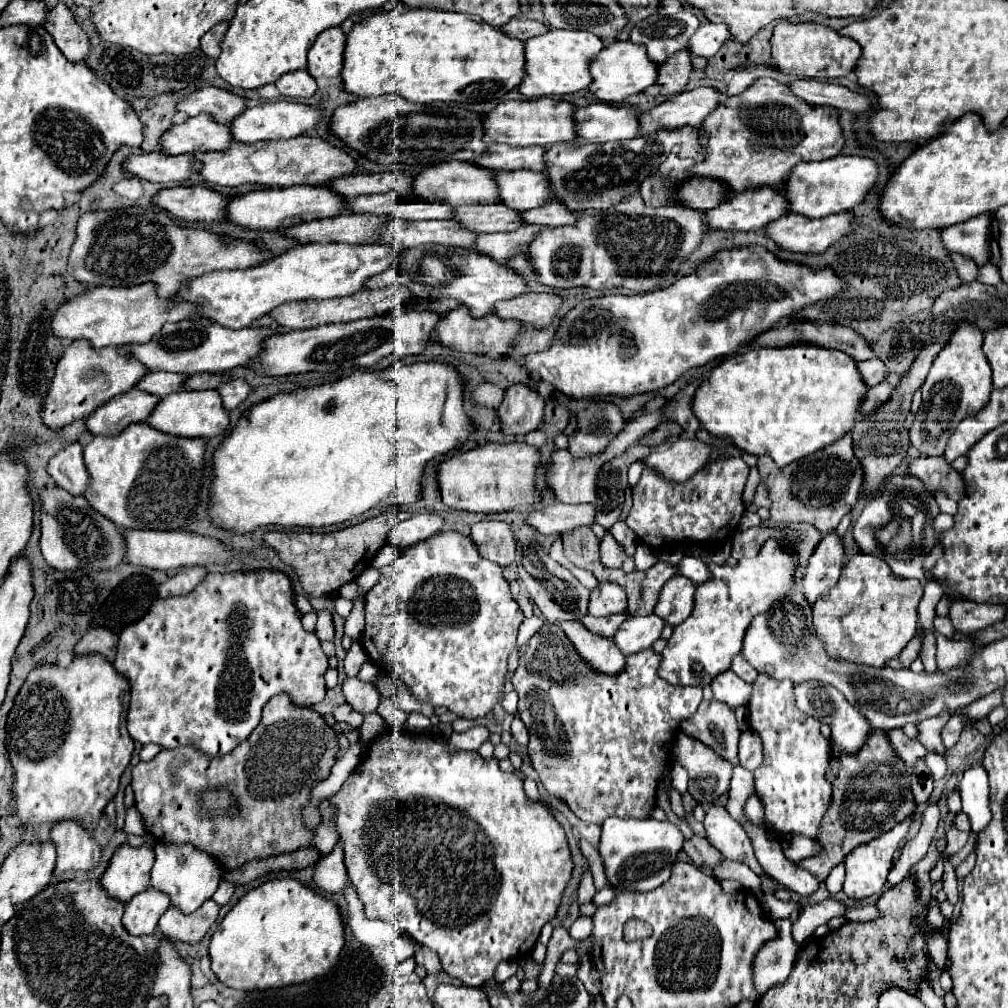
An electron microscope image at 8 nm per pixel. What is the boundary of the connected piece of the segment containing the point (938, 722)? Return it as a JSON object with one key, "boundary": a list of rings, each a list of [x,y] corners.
{"boundary":[[[942,711],[938,717],[930,717],[918,725],[918,741],[924,743],[928,751],[938,751],[938,753],[946,751],[940,741],[940,731],[948,723],[950,715],[952,715],[950,711]]]}

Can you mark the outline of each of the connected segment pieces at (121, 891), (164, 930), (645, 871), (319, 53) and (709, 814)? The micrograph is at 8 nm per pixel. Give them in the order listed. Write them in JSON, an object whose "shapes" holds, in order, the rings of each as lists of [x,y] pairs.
{"shapes":[[[[124,843],[114,851],[100,883],[110,897],[118,901],[130,901],[130,897],[150,885],[152,863],[154,851],[150,847],[144,845],[134,849]]],[[[212,899],[204,901],[196,913],[184,915],[176,907],[170,907],[158,921],[158,929],[162,937],[170,941],[182,941],[182,943],[198,943],[210,925],[216,921],[220,911],[220,905]]],[[[612,817],[602,825],[600,837],[600,857],[606,867],[606,877],[612,887],[618,891],[646,891],[660,887],[668,875],[664,877],[666,869],[670,869],[676,861],[678,851],[684,845],[684,835],[680,829],[670,821],[640,821],[640,819],[618,819]]],[[[340,27],[320,33],[308,51],[308,73],[312,77],[340,77],[344,65],[346,35]]],[[[712,805],[706,811],[704,817],[704,827],[706,827],[706,835],[712,847],[716,847],[726,859],[734,859],[734,861],[742,861],[748,867],[752,867],[752,871],[757,875],[765,875],[769,877],[760,863],[754,857],[752,851],[752,843],[748,841],[746,831],[742,829],[742,825],[738,821],[734,821],[726,807],[722,805]]]]}

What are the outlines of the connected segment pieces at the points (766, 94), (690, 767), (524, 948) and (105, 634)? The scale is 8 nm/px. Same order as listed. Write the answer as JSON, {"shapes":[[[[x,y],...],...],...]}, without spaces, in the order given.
{"shapes":[[[[756,79],[752,87],[748,87],[744,93],[734,95],[726,101],[722,101],[712,115],[708,115],[708,121],[704,121],[704,131],[710,141],[708,149],[710,155],[706,161],[694,165],[690,173],[712,177],[718,181],[728,183],[732,191],[742,189],[754,189],[754,187],[778,187],[782,189],[792,175],[792,169],[802,161],[824,161],[828,157],[836,157],[844,149],[844,133],[840,127],[840,111],[832,107],[814,107],[806,101],[800,101],[798,97],[792,97],[792,91],[788,85],[782,85],[774,79]]],[[[678,733],[672,743],[672,755],[688,771],[688,793],[698,803],[712,803],[724,795],[724,791],[728,791],[732,765],[708,745],[684,733]]],[[[388,729],[368,745],[368,749],[364,751],[362,763],[354,769],[354,773],[348,777],[344,787],[334,797],[330,797],[330,801],[338,807],[336,825],[338,825],[340,839],[344,841],[344,865],[360,901],[364,903],[366,917],[386,921],[406,931],[416,943],[436,951],[440,957],[442,969],[450,977],[462,979],[464,985],[480,987],[484,981],[494,977],[494,971],[500,965],[500,961],[516,961],[530,955],[540,937],[540,929],[556,917],[574,867],[566,833],[544,803],[532,801],[526,797],[522,789],[522,775],[500,771],[496,757],[484,759],[478,751],[448,753],[438,735],[426,737],[426,733],[420,735],[420,733],[400,731],[400,729],[392,729],[392,731]]],[[[92,627],[88,629],[88,633],[76,643],[74,651],[80,655],[86,653],[100,653],[104,655],[108,661],[114,661],[116,657],[116,645],[118,645],[118,635],[110,629],[104,627]]]]}

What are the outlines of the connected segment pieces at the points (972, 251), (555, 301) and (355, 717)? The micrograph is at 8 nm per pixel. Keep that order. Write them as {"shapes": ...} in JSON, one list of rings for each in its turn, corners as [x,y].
{"shapes":[[[[984,213],[964,223],[942,229],[944,245],[950,249],[950,253],[966,255],[974,259],[978,265],[988,263],[990,261],[990,245],[988,245],[990,219],[992,213]]],[[[526,293],[524,297],[496,305],[496,313],[504,319],[518,319],[524,325],[532,323],[534,327],[548,327],[560,311],[560,305],[562,297],[556,293]]],[[[348,703],[336,707],[332,715],[334,715],[334,719],[336,719],[338,723],[346,723],[346,725],[352,725],[352,727],[360,727],[362,721],[364,721],[364,715],[358,713],[358,711],[354,711]]]]}

